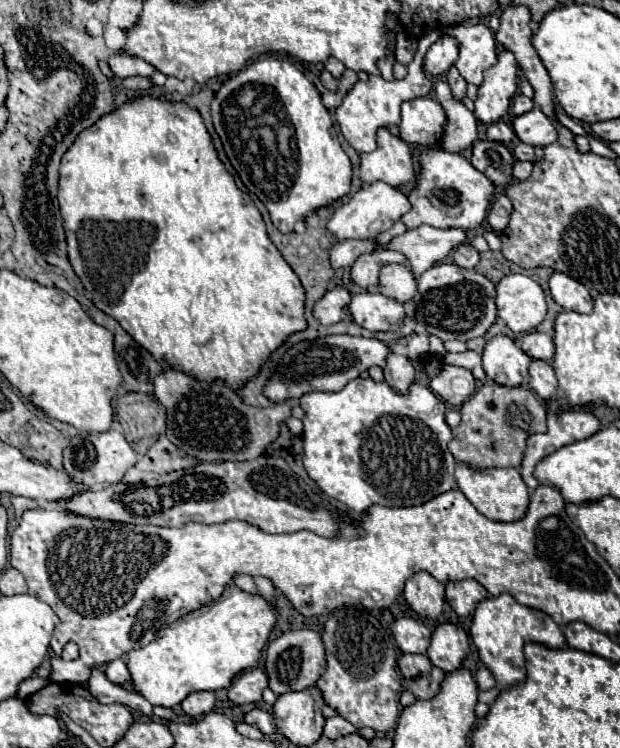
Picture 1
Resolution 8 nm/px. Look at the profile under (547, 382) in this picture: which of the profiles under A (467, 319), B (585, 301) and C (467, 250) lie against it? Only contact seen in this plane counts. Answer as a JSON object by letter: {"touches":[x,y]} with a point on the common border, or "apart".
{"A":"apart","B":"apart","C":"apart"}

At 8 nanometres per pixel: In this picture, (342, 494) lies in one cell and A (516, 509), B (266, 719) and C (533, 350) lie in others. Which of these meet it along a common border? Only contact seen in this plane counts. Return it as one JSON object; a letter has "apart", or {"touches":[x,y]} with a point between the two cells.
{"A":{"touches":[455,476]},"B":"apart","C":"apart"}

